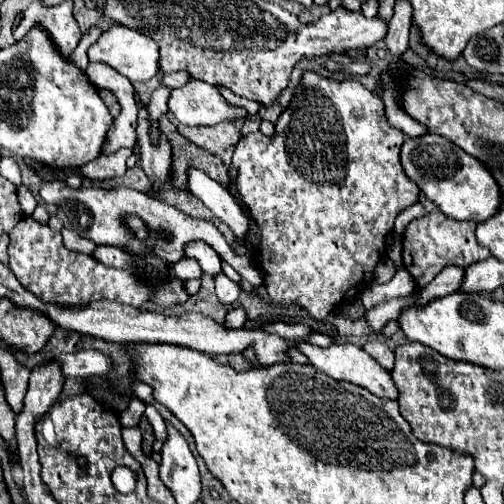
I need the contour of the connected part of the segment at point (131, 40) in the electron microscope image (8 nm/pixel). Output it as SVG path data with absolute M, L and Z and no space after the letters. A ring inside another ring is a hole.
M114 25L112 29L104 31L100 35L100 39L88 49L88 59L90 61L108 63L118 73L128 77L132 83L148 81L148 79L152 79L160 71L160 67L158 67L158 59L160 59L158 43L152 37L148 37L148 35L144 35L144 33L136 31L136 29L124 27L124 25Z

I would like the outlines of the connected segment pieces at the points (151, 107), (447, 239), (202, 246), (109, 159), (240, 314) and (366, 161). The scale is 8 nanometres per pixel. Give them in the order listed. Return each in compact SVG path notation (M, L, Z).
M158 87L154 93L152 93L152 99L148 103L148 113L150 113L150 123L152 123L152 139L156 141L156 129L158 129L158 117L162 113L166 113L166 101L170 97L172 89L170 87Z
M434 211L434 215L428 213L424 217L412 219L402 237L402 263L406 271L414 277L416 285L430 283L446 265L468 267L472 263L488 259L490 251L476 243L474 229L476 229L476 223L456 221L442 215L440 211Z
M200 241L188 243L188 247L184 247L184 257L196 259L200 263L200 267L204 271L208 271L210 275L220 273L220 257L216 255L216 251L208 243L200 243Z
M118 149L116 155L100 155L98 159L84 165L82 173L84 173L84 177L88 177L92 181L120 177L126 173L126 159L132 153L134 153L134 149Z
M236 307L236 309L228 311L228 315L226 315L226 321L224 321L224 327L232 327L232 325L236 325L236 327L242 327L244 323L246 323L246 313L244 313L244 309Z
M304 71L300 85L294 91L294 101L288 105L288 109L282 111L278 123L276 123L276 133L270 137L270 145L258 145L258 133L248 133L244 135L232 155L232 167L236 169L236 189L240 195L240 201L246 205L250 217L256 221L260 229L260 269L264 273L264 287L268 291L270 303L276 305L300 305L306 309L314 319L324 321L330 315L330 309L340 303L340 299L350 299L360 295L366 287L372 283L374 275L374 265L384 257L386 253L386 235L394 229L394 217L408 205L418 201L418 185L412 183L400 165L400 147L404 143L404 133L388 123L388 117L384 113L384 103L378 95L368 91L362 83L354 79L346 81L336 81L336 79L326 79L318 75L316 71Z

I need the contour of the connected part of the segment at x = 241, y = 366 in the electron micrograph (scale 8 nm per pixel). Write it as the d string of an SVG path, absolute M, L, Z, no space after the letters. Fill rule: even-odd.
M212 355L212 359L218 359L218 363L234 367L234 371L248 371L250 363L242 355Z

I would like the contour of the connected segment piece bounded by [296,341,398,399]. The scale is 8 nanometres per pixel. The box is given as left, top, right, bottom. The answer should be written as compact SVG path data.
M300 341L300 347L296 347L300 353L304 353L308 357L308 363L312 367L316 367L316 371L320 373L326 373L334 379L344 379L344 381L350 381L354 385L360 385L368 391L372 391L374 395L378 397L386 397L386 399L396 399L398 397L398 391L392 383L392 377L390 373L380 367L368 353L364 353L362 347L356 347L352 343L334 343L330 347L318 347L318 345L312 345L308 341Z

